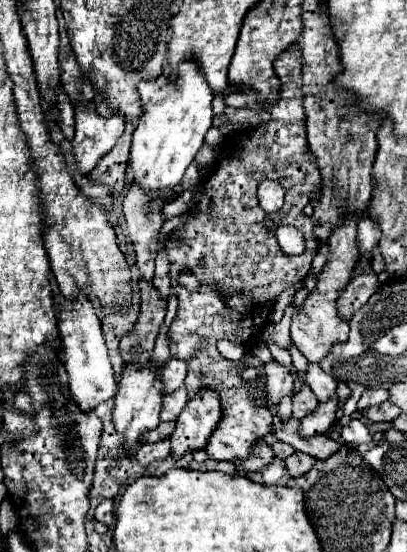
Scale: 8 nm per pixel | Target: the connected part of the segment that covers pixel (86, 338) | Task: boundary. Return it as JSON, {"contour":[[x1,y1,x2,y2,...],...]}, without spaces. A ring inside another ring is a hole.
{"contour":[[57,293,55,303,57,303,57,309,61,305,61,309,57,311,57,317,59,317,59,333,63,341,63,363,69,373,71,397,79,405,79,409,87,413,95,409,99,403,107,401,107,397,115,397,117,393,115,373,111,369,105,339,101,333,101,321,91,301,87,301,87,297,79,297,77,301,71,301,61,293]]}

